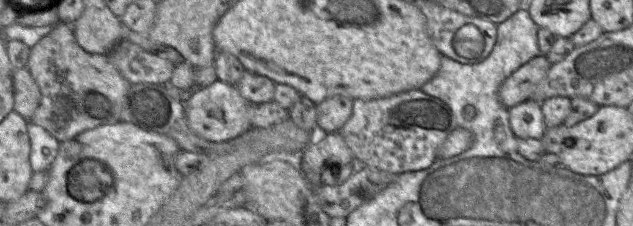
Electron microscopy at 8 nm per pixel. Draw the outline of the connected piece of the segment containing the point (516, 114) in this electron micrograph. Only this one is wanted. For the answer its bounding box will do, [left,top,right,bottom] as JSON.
[508,99,546,139]

